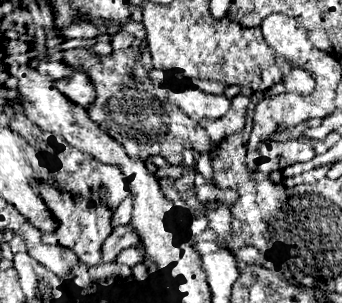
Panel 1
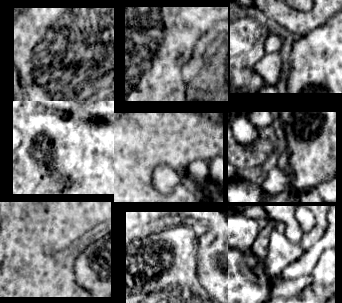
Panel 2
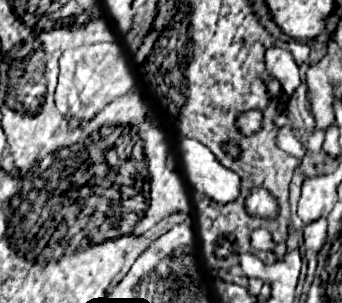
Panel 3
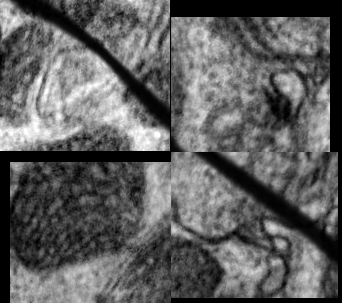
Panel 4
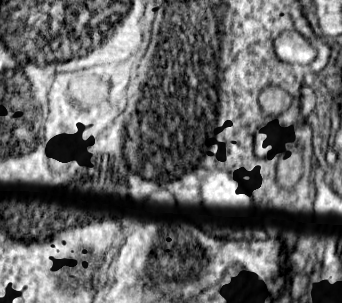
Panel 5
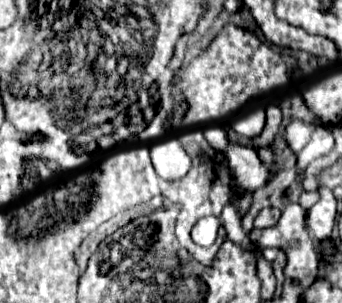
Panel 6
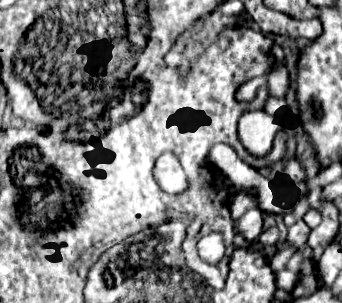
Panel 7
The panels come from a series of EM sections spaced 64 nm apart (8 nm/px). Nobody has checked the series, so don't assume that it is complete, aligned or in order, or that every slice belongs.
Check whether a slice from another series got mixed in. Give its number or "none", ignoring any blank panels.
1

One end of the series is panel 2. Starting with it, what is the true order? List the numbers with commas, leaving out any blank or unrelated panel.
2, 7, 6, 4, 3, 5

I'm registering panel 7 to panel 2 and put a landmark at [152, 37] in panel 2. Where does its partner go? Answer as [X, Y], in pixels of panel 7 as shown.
[138, 34]

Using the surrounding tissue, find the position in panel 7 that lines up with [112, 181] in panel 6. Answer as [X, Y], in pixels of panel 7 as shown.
[117, 201]

